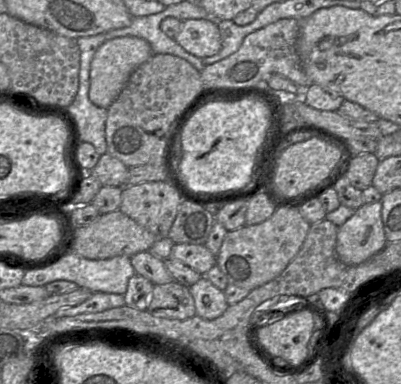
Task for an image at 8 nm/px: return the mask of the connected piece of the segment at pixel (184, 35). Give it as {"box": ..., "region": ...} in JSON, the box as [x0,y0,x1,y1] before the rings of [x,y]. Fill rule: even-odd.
{"box":[174,18,222,59],"region":[[[213,18],[182,21],[182,28],[174,39],[186,52],[199,59],[216,55],[222,48],[221,34]]]}

